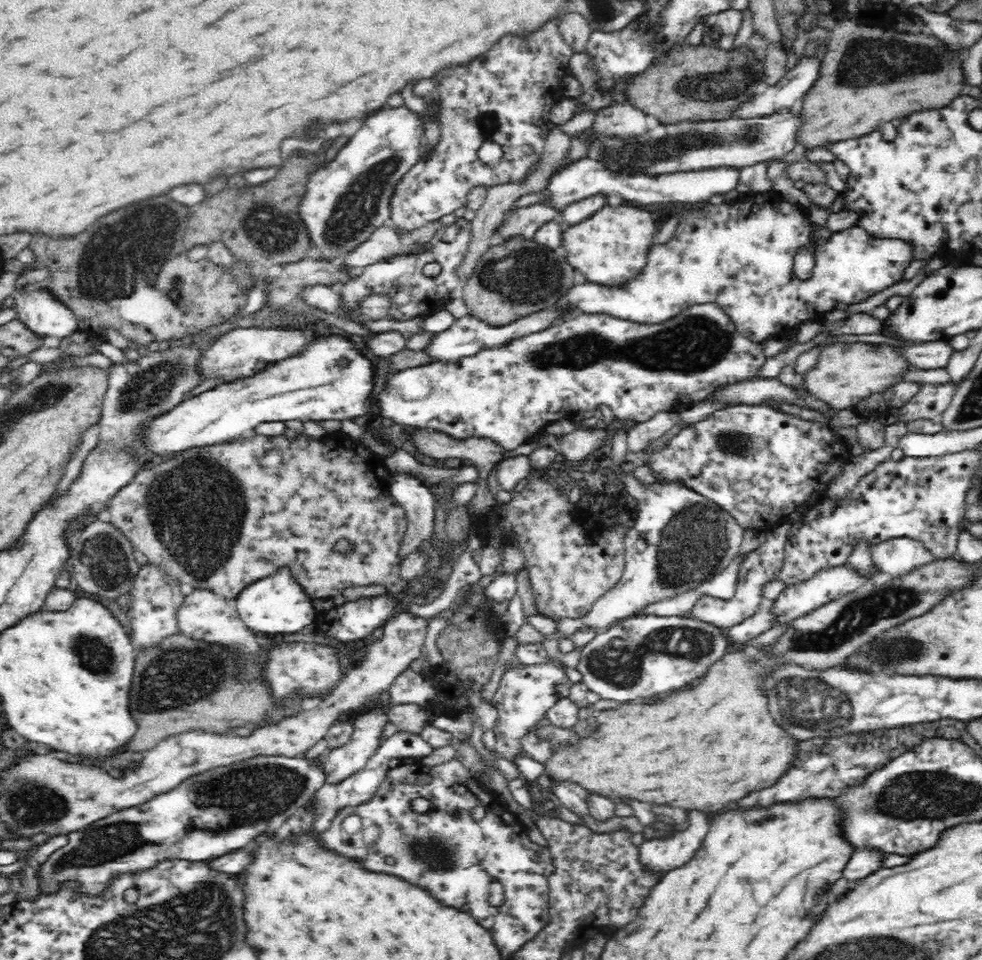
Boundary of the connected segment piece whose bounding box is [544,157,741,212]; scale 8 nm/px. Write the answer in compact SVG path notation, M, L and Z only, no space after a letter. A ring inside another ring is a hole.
M584 157L565 165L558 172L554 172L547 184L548 200L544 206L548 206L557 212L563 212L568 206L579 202L583 198L592 194L602 194L606 196L620 195L625 202L635 205L662 204L662 202L682 203L695 205L701 201L708 201L716 194L726 194L730 192L738 182L739 169L730 167L720 167L704 169L690 172L673 172L658 176L648 176L645 174L618 174L603 165L597 160Z

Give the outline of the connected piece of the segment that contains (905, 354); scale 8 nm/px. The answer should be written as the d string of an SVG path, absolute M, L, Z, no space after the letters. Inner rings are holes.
M940 340L900 346L894 350L899 352L899 356L908 363L908 366L920 370L946 368L950 356L955 352L947 341Z

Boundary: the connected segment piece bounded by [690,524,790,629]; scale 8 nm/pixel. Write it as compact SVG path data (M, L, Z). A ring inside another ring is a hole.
M782 524L782 526L778 525L778 528L774 527L770 531L763 532L765 535L764 542L756 550L752 550L743 557L738 576L736 576L734 596L728 598L728 600L722 600L709 594L702 594L690 611L692 617L724 629L728 626L734 626L734 624L740 624L742 620L746 620L750 615L753 615L758 607L765 603L762 596L762 584L773 580L772 575L774 575L775 568L782 563L782 548L784 542L786 542L788 530L790 530L790 524Z

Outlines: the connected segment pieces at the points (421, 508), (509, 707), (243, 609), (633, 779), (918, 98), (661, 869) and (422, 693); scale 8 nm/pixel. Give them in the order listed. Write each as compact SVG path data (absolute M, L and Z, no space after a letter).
M411 472L391 473L390 497L403 506L407 529L401 542L401 556L416 550L424 540L438 542L434 535L434 494L431 485L411 475Z
M556 659L531 665L518 663L501 676L499 688L492 700L500 715L493 731L496 737L496 751L502 754L506 760L512 761L516 753L523 751L519 746L520 738L530 728L536 727L536 724L545 717L549 708L554 706L558 700L569 696L573 683L563 667Z
M282 569L278 574L272 574L270 578L262 578L246 586L238 594L236 604L238 604L238 612L244 624L256 632L290 634L290 632L302 630L306 624L314 620L314 608L312 608L310 598L304 594L302 587L294 582L294 577L290 577L288 569Z
M739 647L737 651L724 654L720 660L714 662L709 666L709 669L704 674L703 678L700 678L702 682L692 688L692 690L682 690L678 694L672 694L656 704L632 704L632 702L623 703L618 706L618 710L593 710L592 716L596 717L598 722L598 728L594 732L590 732L588 738L580 738L578 744L570 746L570 744L564 744L564 746L558 746L556 744L552 748L552 752L547 756L546 762L544 762L544 773L536 780L538 788L541 788L541 799L534 801L533 806L542 805L550 799L555 799L553 790L556 789L558 782L564 782L564 780L570 780L570 782L576 782L578 786L586 788L588 792L592 794L602 794L602 796L608 796L608 798L632 798L632 800L640 800L640 802L652 802L652 804L668 804L668 806L674 806L674 808L684 808L684 810L706 810L706 812L718 812L722 810L724 806L728 806L730 802L736 802L740 798L744 798L748 792L754 792L754 790L762 790L766 786L774 783L774 778L780 778L783 772L782 770L788 770L788 762L794 758L794 742L784 730L778 728L778 724L772 722L772 716L768 712L768 698L758 690L758 672L760 670L767 670L776 664L783 664L782 660L777 660L770 656L770 653L766 653L763 647L757 648L757 652L750 656Z
M837 20L832 40L820 60L818 78L806 90L797 111L798 130L794 144L799 151L826 143L860 138L885 122L905 118L926 106L946 106L950 98L963 94L962 62L958 53L940 46L927 32L890 31L886 27L860 26Z
M688 812L688 828L662 839L645 840L639 845L643 872L664 874L672 868L680 868L700 848L708 832L708 818L704 812Z
M411 668L402 670L394 678L394 683L389 687L388 694L392 704L418 704L426 706L436 696L436 690L432 679L424 674L416 674Z

